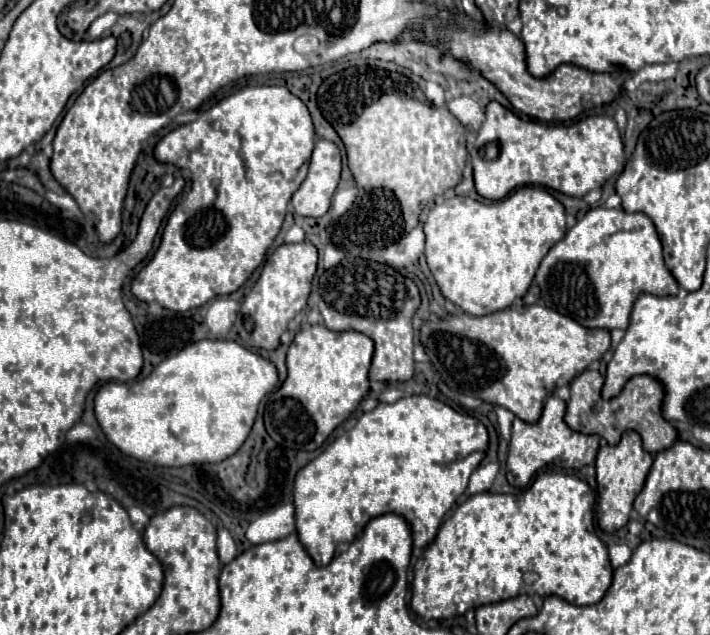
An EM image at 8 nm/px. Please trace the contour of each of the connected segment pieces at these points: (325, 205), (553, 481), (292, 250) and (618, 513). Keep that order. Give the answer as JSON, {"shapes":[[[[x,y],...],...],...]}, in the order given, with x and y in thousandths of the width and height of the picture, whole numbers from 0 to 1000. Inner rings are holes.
{"shapes":[[[[448,219],[439,238],[434,279],[411,307],[411,329],[425,342],[454,342],[465,329],[468,307],[479,285],[479,235],[459,219]]],[[[783,743],[761,745],[735,780],[665,780],[637,808],[637,814],[631,814],[631,820],[625,820],[614,852],[603,858],[597,874],[585,885],[580,959],[594,975],[634,975],[687,950],[749,937],[749,931],[761,940],[786,937],[806,953],[842,950],[862,918],[865,896],[859,890],[856,861],[837,836],[838,794],[839,776],[825,757]]],[[[425,380],[417,386],[394,386],[372,414],[372,424],[366,430],[366,439],[355,452],[352,465],[341,477],[341,496],[344,502],[355,506],[355,515],[338,515],[335,528],[338,534],[361,550],[383,553],[394,543],[394,528],[406,518],[406,509],[414,502],[417,493],[423,493],[431,483],[439,436],[445,430],[448,398],[445,389],[437,380]]],[[[882,679],[870,701],[851,701],[839,717],[839,754],[842,754],[842,827],[845,833],[865,839],[885,824],[890,792],[901,776],[907,754],[918,735],[918,717],[907,710],[904,691],[896,679]]]]}

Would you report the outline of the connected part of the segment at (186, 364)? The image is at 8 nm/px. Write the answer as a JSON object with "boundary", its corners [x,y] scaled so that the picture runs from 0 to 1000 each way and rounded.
{"boundary":[[[287,534],[231,565],[189,613],[155,600],[132,625],[132,647],[149,688],[177,717],[225,735],[307,729],[346,694],[369,625],[392,606],[386,572],[332,537]]]}

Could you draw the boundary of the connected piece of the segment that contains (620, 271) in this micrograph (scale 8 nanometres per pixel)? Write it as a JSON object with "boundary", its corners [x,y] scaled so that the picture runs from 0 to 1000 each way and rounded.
{"boundary":[[[851,326],[831,329],[806,361],[797,364],[794,376],[772,395],[755,430],[755,446],[763,458],[761,480],[780,487],[823,515],[848,515],[856,521],[868,515],[882,518],[887,512],[890,480],[899,465],[955,465],[955,446],[935,417],[932,383],[918,345],[907,335],[882,335],[879,329]]]}

